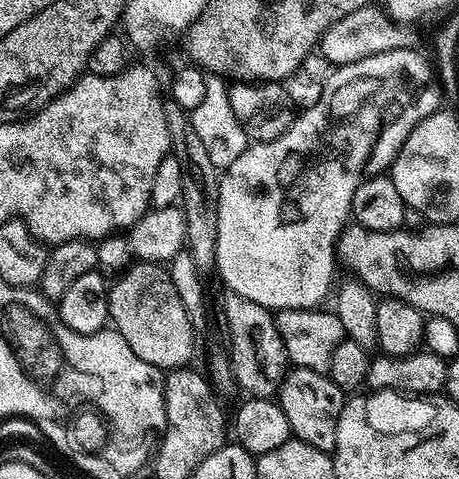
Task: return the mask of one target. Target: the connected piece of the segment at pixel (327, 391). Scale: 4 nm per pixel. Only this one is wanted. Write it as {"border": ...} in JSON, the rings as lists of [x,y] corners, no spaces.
{"border":[[[304,366],[288,369],[277,391],[281,412],[289,419],[289,428],[298,441],[313,444],[318,450],[334,451],[337,444],[337,420],[343,411],[345,392],[326,374],[306,370]]]}

